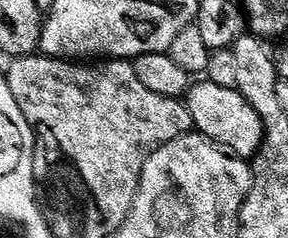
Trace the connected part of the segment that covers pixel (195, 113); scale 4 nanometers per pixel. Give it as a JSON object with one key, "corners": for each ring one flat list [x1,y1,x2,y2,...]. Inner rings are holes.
{"corners":[[199,80,192,85,185,101,191,114,191,125,198,133,226,148,236,158,251,160,258,154,263,145,263,125,249,100,245,100,238,90,221,88,221,84,213,84,209,80]]}

